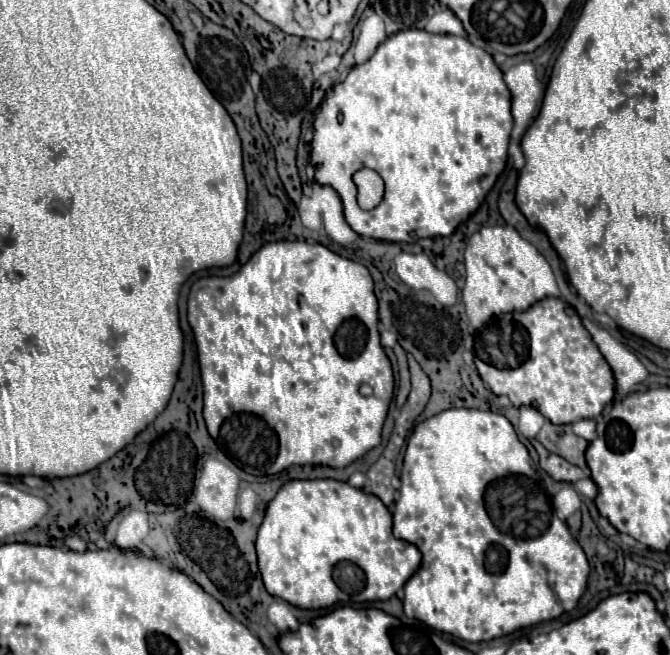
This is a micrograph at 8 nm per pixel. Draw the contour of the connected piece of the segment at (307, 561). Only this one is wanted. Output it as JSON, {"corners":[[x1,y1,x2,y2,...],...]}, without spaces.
{"corners":[[336,479,288,481,282,485,266,507,264,521,258,529,256,551,266,591,302,609,390,599,412,577,422,559,412,543,392,535,392,515,376,495]]}

